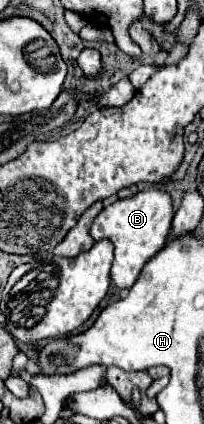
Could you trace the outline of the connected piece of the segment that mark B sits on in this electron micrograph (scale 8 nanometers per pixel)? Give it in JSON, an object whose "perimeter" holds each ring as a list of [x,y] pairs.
{"perimeter":[[[155,187],[141,191],[135,197],[119,199],[97,215],[97,219],[91,225],[93,241],[109,239],[115,247],[115,259],[111,265],[113,287],[129,289],[137,281],[143,269],[143,263],[149,261],[157,253],[157,249],[161,249],[167,243],[167,237],[171,231],[171,219],[173,219],[171,197],[165,191]]]}

